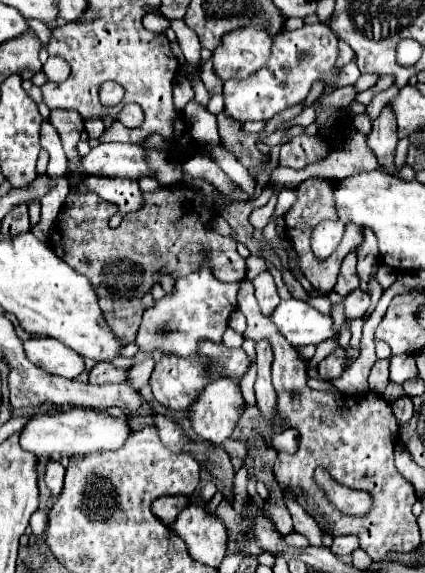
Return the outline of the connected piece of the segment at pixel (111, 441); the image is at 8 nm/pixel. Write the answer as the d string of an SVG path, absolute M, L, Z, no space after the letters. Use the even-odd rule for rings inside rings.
M70 409L70 411L60 411L52 415L42 415L38 413L28 421L28 425L22 429L20 435L20 445L32 453L44 455L44 453L76 453L76 455L86 455L86 453L104 453L104 451L116 451L124 441L128 439L128 433L132 433L128 419L112 417L104 411L96 409Z

